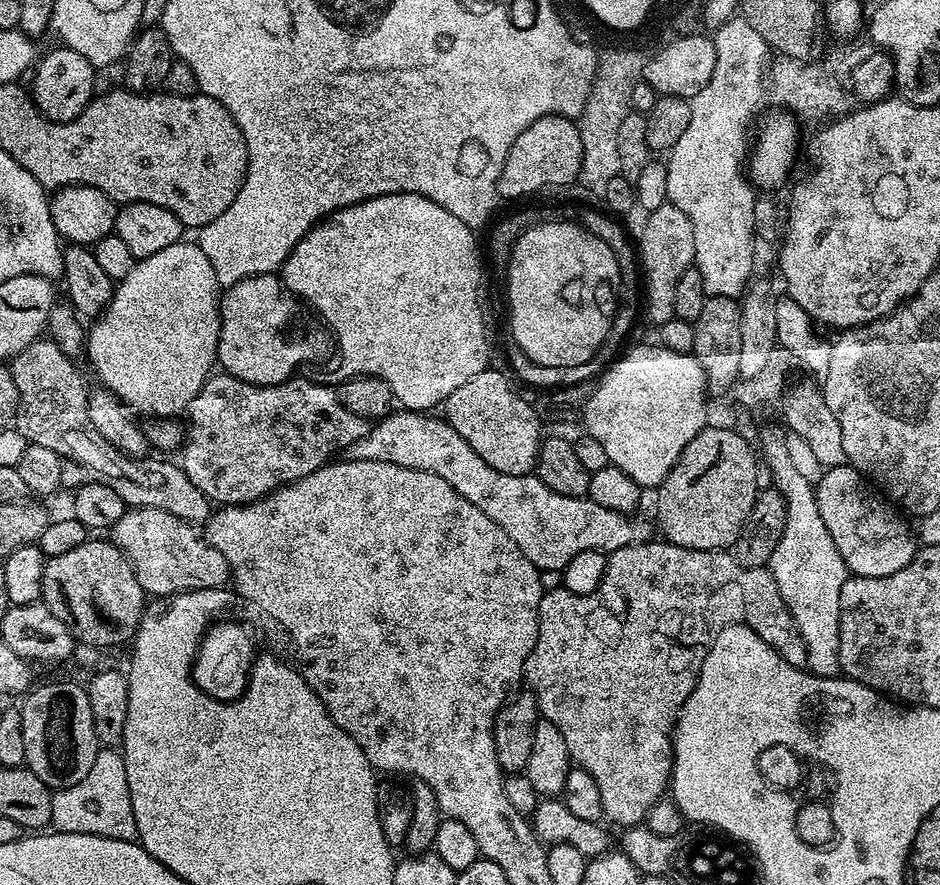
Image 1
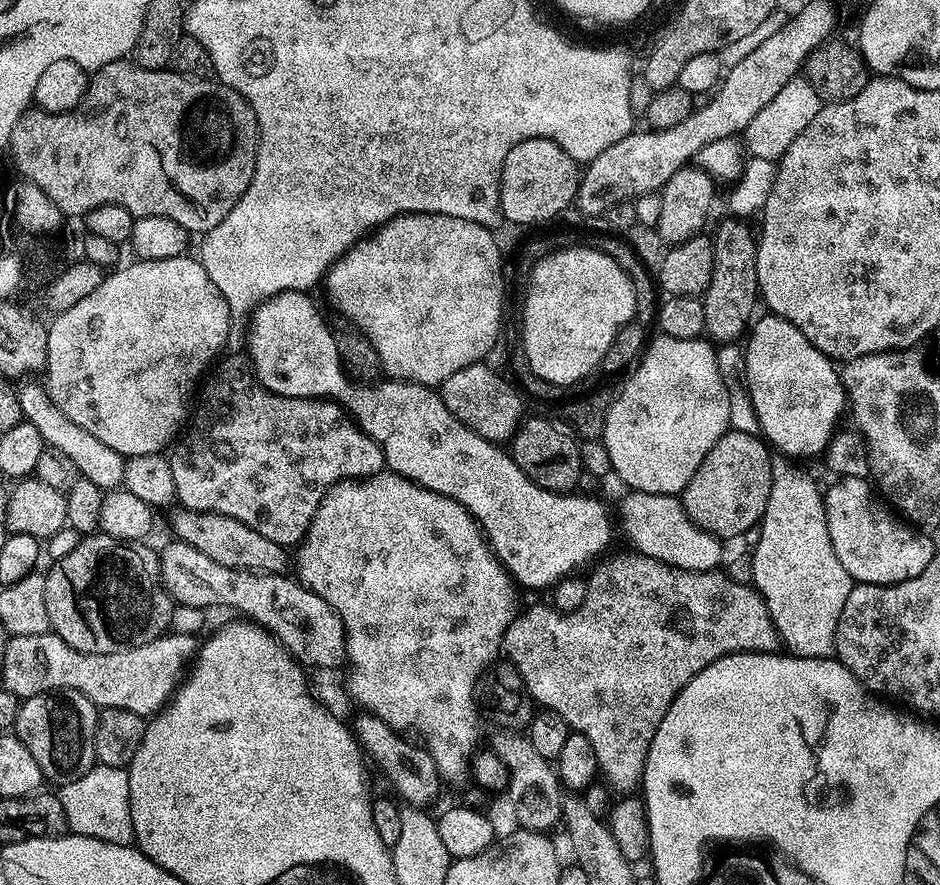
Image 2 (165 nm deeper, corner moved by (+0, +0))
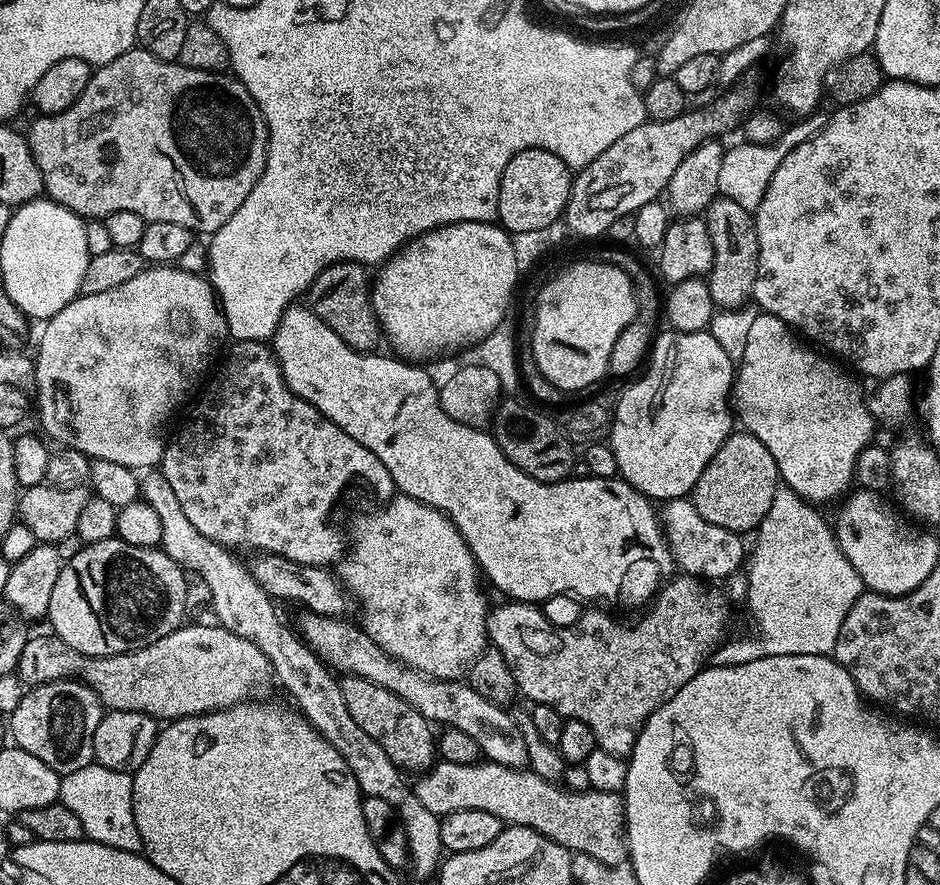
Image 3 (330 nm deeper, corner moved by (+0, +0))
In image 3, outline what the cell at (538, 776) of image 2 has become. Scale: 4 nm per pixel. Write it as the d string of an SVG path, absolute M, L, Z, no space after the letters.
M305 611L300 620L299 635L305 644L323 658L337 673L366 678L390 690L418 710L433 725L447 726L470 734L478 742L481 753L491 763L507 768L524 768L528 763L526 742L516 725L516 717L508 708L500 708L494 702L486 702L471 684L457 680L434 680L422 672L416 672L393 660L359 627L351 628L346 620L334 616L319 616Z

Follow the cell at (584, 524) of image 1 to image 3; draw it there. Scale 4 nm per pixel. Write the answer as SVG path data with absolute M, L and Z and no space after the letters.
M691 499L669 500L659 509L658 515L664 526L664 537L668 539L668 549L672 551L675 567L681 573L708 582L720 582L732 572L741 571L746 560L746 548L744 552L744 544L740 541L743 540L741 533L722 530L722 526L706 522L706 518L698 514Z

